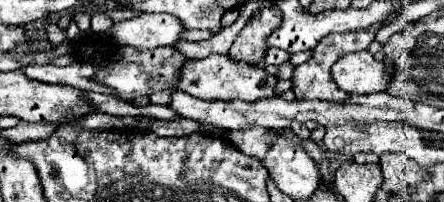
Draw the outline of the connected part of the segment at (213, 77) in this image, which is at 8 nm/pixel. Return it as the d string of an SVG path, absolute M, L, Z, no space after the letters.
M212 55L200 61L188 61L182 69L182 79L178 87L198 99L216 99L216 101L248 101L254 103L258 99L272 99L274 97L274 87L276 87L276 77L268 75L264 69L250 67L248 63L234 63L228 55Z

